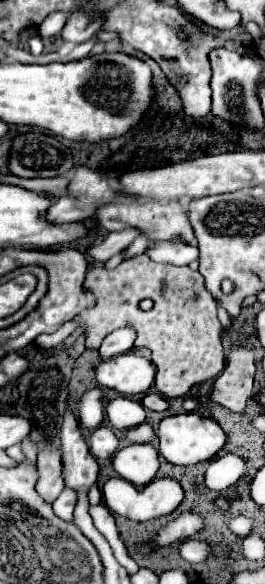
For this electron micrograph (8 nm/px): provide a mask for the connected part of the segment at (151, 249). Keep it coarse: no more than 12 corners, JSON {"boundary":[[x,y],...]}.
{"boundary":[[153,241],[145,249],[153,261],[189,265],[197,247],[177,241]]}

